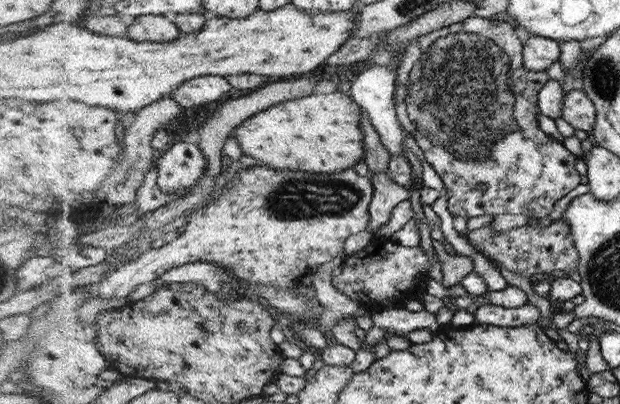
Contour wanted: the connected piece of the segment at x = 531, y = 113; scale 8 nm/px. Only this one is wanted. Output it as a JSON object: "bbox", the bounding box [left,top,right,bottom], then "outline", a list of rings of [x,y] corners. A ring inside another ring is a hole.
{"bbox":[396,17,581,223],"outline":[[[471,17],[464,22],[449,25],[425,36],[420,36],[410,42],[406,48],[405,56],[399,61],[396,70],[396,116],[405,131],[411,135],[418,144],[427,162],[434,168],[444,182],[448,193],[448,210],[451,216],[465,216],[468,218],[484,215],[524,215],[536,223],[544,219],[553,211],[553,205],[563,196],[567,196],[575,186],[581,184],[581,176],[575,170],[575,156],[559,141],[551,140],[545,132],[541,132],[537,123],[539,92],[544,88],[550,77],[543,72],[533,72],[523,63],[523,38],[515,31],[514,26],[507,22],[498,22],[487,17]],[[479,184],[485,184],[485,190],[479,190]]]}

